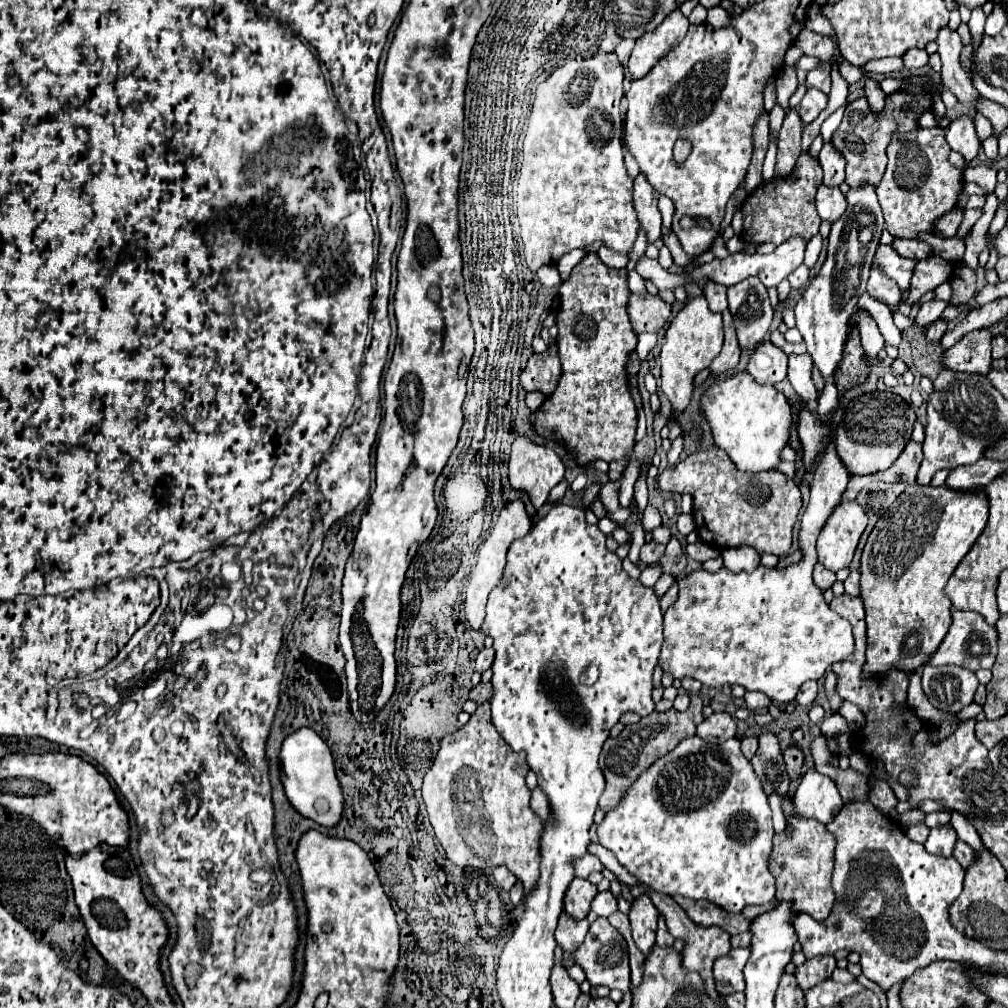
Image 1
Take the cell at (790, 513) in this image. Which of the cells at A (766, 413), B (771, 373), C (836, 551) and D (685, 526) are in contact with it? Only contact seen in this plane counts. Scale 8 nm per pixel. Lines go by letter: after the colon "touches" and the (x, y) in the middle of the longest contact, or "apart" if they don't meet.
A: touches (736, 465)
B: apart
C: apart
D: touches (694, 520)

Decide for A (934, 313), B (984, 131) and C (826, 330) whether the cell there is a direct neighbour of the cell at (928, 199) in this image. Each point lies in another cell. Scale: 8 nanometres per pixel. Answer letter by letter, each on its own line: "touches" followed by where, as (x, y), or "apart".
A: apart
B: apart
C: touches (880, 207)

